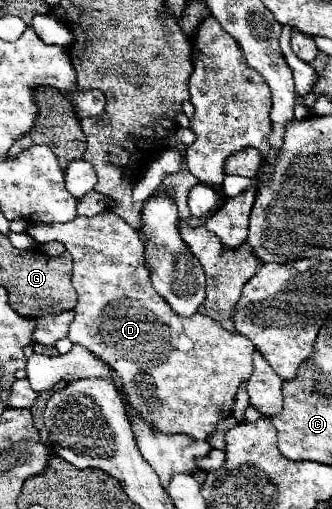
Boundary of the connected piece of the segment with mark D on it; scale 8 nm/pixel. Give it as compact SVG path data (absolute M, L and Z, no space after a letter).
M112 211L92 219L78 215L64 225L30 223L26 233L30 233L36 243L50 239L62 241L66 251L72 255L72 285L78 293L78 303L74 307L76 317L70 325L68 339L88 347L88 351L116 371L114 379L122 387L124 399L130 403L130 407L134 407L136 415L152 427L152 431L166 435L184 433L194 439L208 439L218 421L232 415L238 387L240 383L248 381L254 371L256 347L252 341L240 333L226 331L208 315L196 313L192 317L180 317L174 313L150 283L138 231Z

